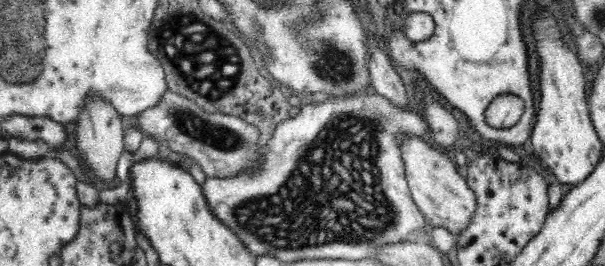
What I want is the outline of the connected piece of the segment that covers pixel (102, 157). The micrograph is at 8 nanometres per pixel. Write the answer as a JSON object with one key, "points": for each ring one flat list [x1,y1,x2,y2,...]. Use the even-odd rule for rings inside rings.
{"points":[[97,97,86,104,79,118,74,122,75,140,77,140,77,148,83,156,83,160,101,180,108,183,117,179,115,172,117,161,124,150,123,124,121,124,119,116,120,114,115,111,115,107,111,106,111,103]]}

